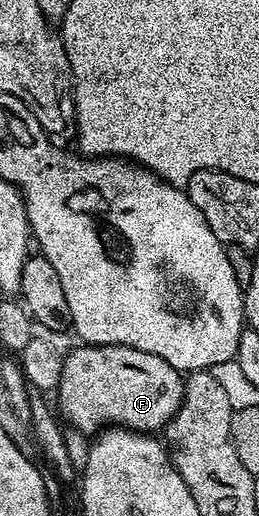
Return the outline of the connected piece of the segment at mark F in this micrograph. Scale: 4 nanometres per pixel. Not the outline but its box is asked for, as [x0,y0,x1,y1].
[55,344,185,436]

